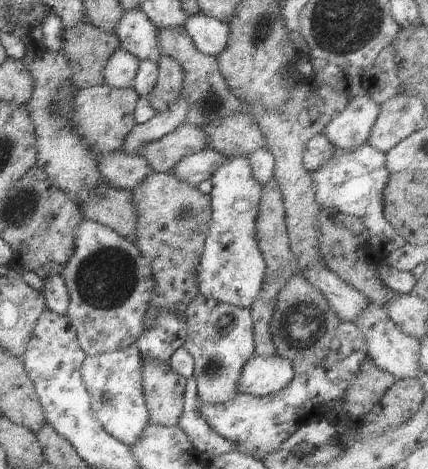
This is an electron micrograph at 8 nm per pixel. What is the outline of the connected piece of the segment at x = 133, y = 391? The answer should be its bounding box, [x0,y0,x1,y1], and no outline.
[81,345,149,447]

